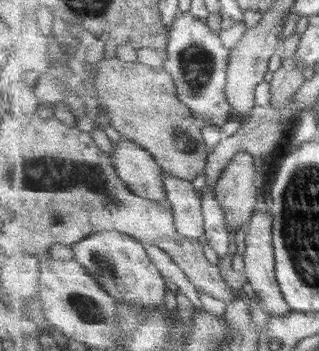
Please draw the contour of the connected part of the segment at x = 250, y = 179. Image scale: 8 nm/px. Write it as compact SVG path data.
M248 151L238 152L222 172L215 197L225 210L226 228L236 232L238 226L249 225L256 209L261 206L259 180L254 158Z

